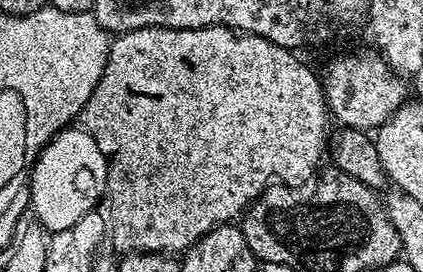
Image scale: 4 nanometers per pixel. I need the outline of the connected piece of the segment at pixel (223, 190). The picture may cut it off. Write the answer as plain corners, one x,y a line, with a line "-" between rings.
143,27
142,29
134,29
127,31
124,35
115,36
111,40
108,48
108,60
106,61
106,69
102,73
102,77
98,81
98,85
90,93
90,101
86,101
86,105
80,111
78,116
79,126
92,135
94,141
98,143
98,148
105,155
108,162
108,179
111,182
114,199
119,206
128,207
128,211
132,217
130,223
124,223
122,234
126,237
126,241
130,241
134,245
143,245
144,247
161,247
165,253
183,253
189,247
193,247
198,240
206,233
210,233
210,229
222,227
231,224
233,221
239,220
244,212
248,210
250,204
256,200
259,195
275,181
280,185
293,185
292,183
304,183
316,171
316,166
320,163
320,158
325,158
326,148
330,143
330,126
328,127
328,119
330,123
330,112
328,102
324,99
324,84
321,76
316,75
299,59
299,54
293,53
287,47
279,47
274,45
269,39
264,39
260,35
250,35
247,33
237,33
227,27
191,27
190,29
177,29
176,27

